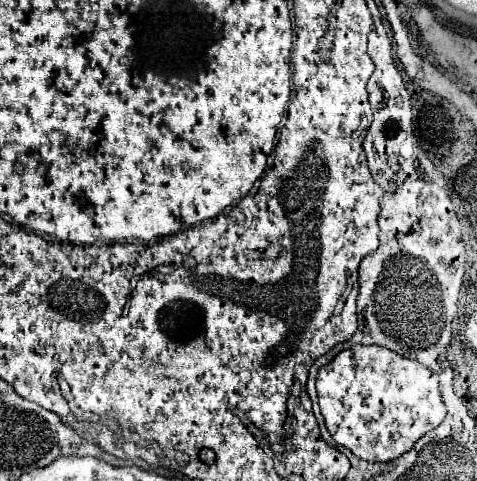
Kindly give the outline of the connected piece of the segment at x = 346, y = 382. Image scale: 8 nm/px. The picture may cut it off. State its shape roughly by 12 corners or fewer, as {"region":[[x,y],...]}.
{"region":[[378,345],[318,371],[332,439],[400,457],[446,417],[438,377]]}

